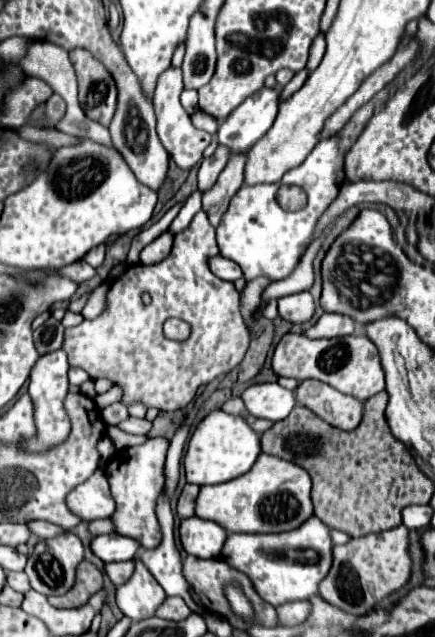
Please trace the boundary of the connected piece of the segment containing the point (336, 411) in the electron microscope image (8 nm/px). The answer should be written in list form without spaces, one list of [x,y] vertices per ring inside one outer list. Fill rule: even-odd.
[[[302,381],[298,387],[298,401],[314,411],[324,421],[340,429],[354,429],[364,415],[364,403],[356,397],[344,395],[322,381]]]

